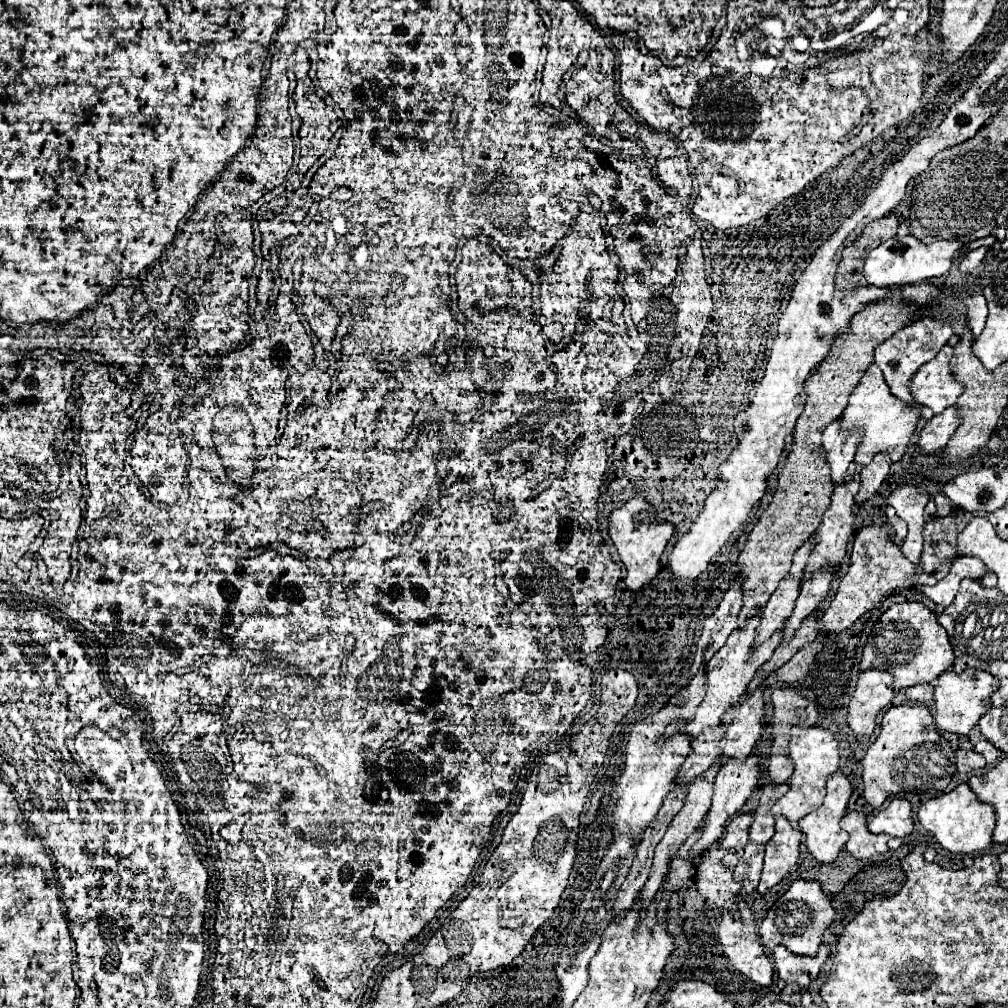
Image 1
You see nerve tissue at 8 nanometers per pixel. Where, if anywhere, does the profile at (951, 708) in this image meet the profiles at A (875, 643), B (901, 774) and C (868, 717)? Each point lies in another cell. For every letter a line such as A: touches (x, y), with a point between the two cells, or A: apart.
A: touches (941, 673)
B: touches (935, 721)
C: apart

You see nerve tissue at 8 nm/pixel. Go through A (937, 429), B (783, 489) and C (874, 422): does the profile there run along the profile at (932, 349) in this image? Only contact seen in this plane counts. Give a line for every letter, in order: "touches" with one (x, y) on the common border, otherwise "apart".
A: apart
B: touches (887, 339)
C: touches (888, 385)

